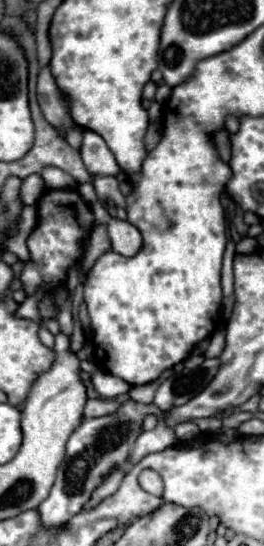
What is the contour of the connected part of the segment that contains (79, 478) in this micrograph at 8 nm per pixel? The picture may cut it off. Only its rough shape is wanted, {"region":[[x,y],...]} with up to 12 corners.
{"region":[[125,401],[85,419],[67,441],[45,529],[63,529],[91,491],[127,461],[155,407]]}

